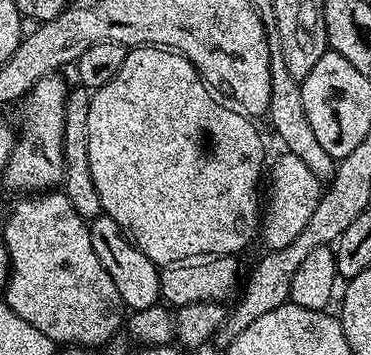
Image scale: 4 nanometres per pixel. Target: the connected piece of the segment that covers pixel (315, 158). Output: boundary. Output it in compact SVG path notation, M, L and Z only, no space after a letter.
M277 32L267 33L268 48L270 49L270 83L272 92L268 100L266 114L278 133L278 138L283 142L285 149L292 156L300 156L308 168L312 168L314 175L326 180L333 175L336 169L336 160L328 152L324 152L320 140L316 140L316 132L312 132L312 124L308 124L308 116L304 112L304 100L302 99L302 83L288 72L284 65L284 56L280 56L280 36Z

